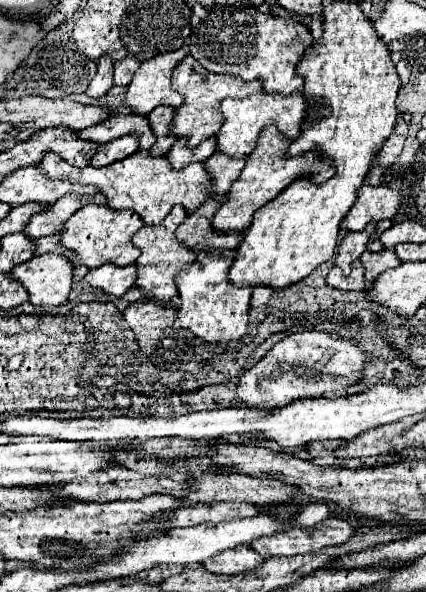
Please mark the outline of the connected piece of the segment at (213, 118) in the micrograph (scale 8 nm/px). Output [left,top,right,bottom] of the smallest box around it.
[170,55,260,148]

